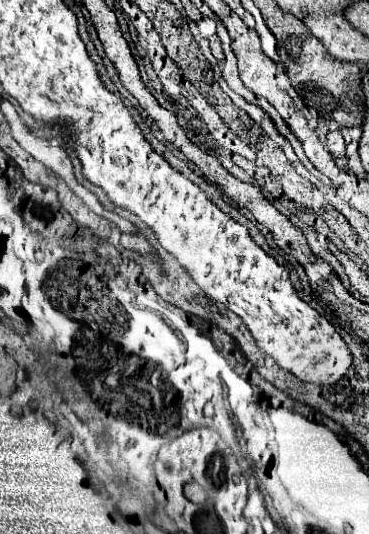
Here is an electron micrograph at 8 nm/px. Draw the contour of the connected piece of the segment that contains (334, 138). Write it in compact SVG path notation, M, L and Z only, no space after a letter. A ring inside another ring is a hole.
M336 129L336 131L328 131L328 135L326 135L326 149L334 155L334 157L344 157L344 139L342 139L342 135L340 135L340 131Z

